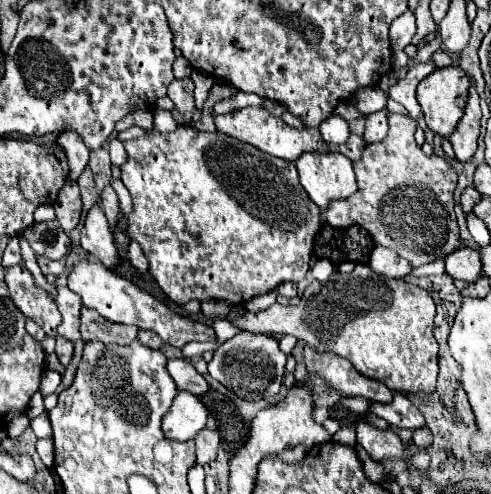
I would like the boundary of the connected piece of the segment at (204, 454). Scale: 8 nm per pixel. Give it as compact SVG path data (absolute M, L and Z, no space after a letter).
M202 429L196 435L196 455L198 455L198 463L200 465L214 461L218 449L220 449L220 435L218 435L218 431Z

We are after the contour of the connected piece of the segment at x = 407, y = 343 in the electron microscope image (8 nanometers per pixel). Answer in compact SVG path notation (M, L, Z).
M356 265L350 273L334 271L332 279L326 283L314 281L306 287L300 305L284 307L274 303L266 311L244 315L232 315L234 323L240 329L248 329L252 333L266 333L266 335L292 335L310 343L316 351L336 353L352 363L352 367L368 379L376 379L390 387L390 391L398 393L432 393L436 389L438 377L438 343L432 335L432 319L434 319L434 301L432 297L404 281L404 279L388 279L384 275L376 275L368 265Z

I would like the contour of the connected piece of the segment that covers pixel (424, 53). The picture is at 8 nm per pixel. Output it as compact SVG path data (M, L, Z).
M432 41L432 43L426 43L426 45L424 45L424 47L420 49L418 57L410 61L410 67L412 67L412 65L416 65L416 63L426 63L426 61L430 61L430 59L432 59L432 55L434 55L434 53L436 53L438 49L440 49L438 41Z

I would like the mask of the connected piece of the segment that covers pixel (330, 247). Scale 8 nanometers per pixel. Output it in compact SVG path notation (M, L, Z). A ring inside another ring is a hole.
M326 223L318 229L314 255L318 255L318 259L328 259L334 267L344 261L368 263L372 247L376 247L376 243L372 243L372 237L362 227L334 229Z

